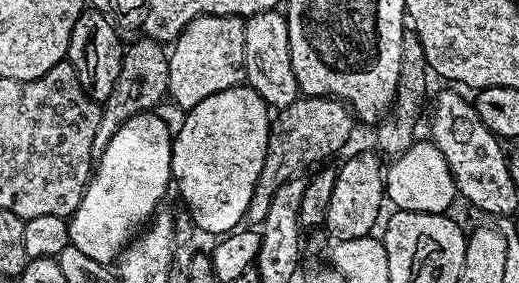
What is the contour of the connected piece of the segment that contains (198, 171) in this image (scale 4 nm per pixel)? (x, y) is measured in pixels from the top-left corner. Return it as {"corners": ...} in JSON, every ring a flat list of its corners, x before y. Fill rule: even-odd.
{"corners":[[241,83,204,98,183,116,186,117,173,133,170,146,172,184,178,187,195,229,221,238,246,220,252,190,256,190,268,154,272,112,256,90]]}

